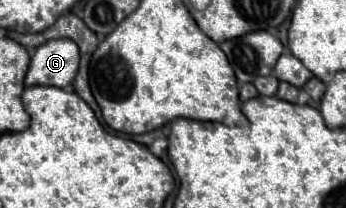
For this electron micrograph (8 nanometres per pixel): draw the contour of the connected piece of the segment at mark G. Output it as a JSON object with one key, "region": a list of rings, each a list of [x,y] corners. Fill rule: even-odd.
{"region":[[[49,40],[33,52],[29,72],[25,78],[25,86],[45,84],[45,86],[67,88],[69,84],[73,84],[77,68],[79,68],[79,46],[73,40]]]}

